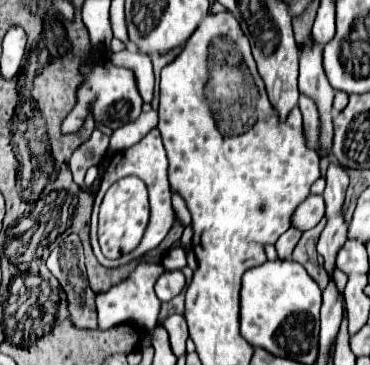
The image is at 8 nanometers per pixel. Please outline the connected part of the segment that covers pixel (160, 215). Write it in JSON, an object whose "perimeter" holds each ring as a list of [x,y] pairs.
{"perimeter":[[[158,128],[150,130],[138,144],[134,144],[132,148],[124,150],[118,154],[118,158],[112,158],[104,178],[102,178],[102,186],[98,190],[98,196],[96,196],[96,202],[94,202],[94,210],[92,210],[92,224],[96,226],[96,218],[98,218],[98,206],[102,202],[102,196],[104,192],[114,184],[118,182],[120,178],[124,176],[138,176],[140,180],[144,180],[146,188],[148,188],[148,200],[150,200],[150,220],[148,220],[148,226],[146,226],[146,232],[144,232],[144,238],[142,242],[138,244],[138,248],[134,248],[130,254],[124,254],[122,258],[118,260],[108,260],[106,262],[106,268],[114,268],[114,266],[120,266],[120,264],[126,264],[130,260],[138,260],[142,258],[148,250],[156,248],[164,236],[168,234],[168,230],[172,228],[172,222],[175,220],[174,208],[170,204],[170,182],[168,182],[168,158],[166,158],[166,150],[164,150],[164,144],[162,144],[162,138],[160,138],[160,132]]]}

